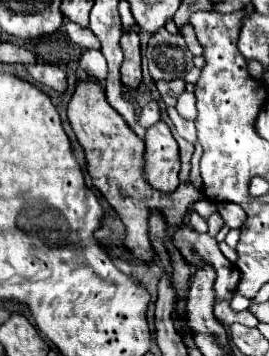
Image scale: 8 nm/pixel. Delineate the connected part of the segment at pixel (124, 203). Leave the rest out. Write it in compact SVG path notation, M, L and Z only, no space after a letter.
M84 78L76 84L74 96L68 104L68 120L72 124L72 130L80 142L80 146L86 152L86 164L88 164L88 174L92 178L92 186L96 190L100 190L100 194L110 202L110 206L116 210L118 218L124 222L126 226L126 234L124 234L124 248L128 252L132 252L136 258L144 260L144 262L154 262L156 260L156 252L152 248L150 242L150 228L148 228L148 216L152 212L162 214L164 222L166 222L166 236L164 236L164 246L168 250L170 264L172 264L172 286L176 290L176 296L180 300L178 306L178 316L184 316L184 306L188 300L188 290L190 290L190 278L192 278L192 270L188 268L188 264L184 262L180 250L172 244L172 234L182 226L182 220L188 212L188 208L202 200L202 190L194 188L190 182L182 182L176 192L164 194L154 190L142 176L142 156L144 156L144 140L138 138L130 126L126 124L126 120L106 102L104 96L104 88L98 82L92 82L90 78Z

